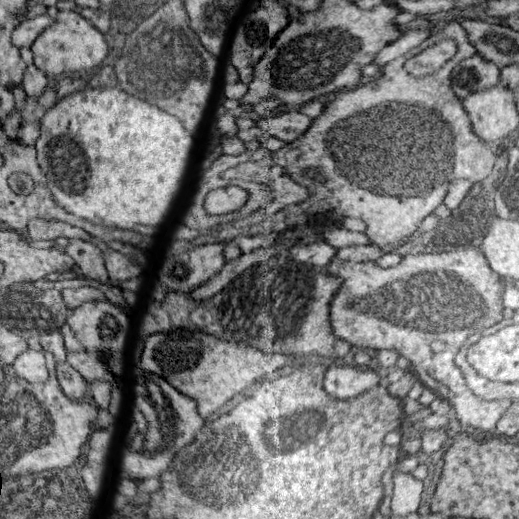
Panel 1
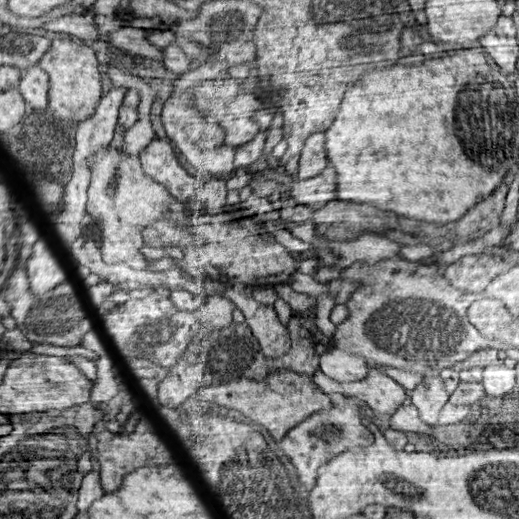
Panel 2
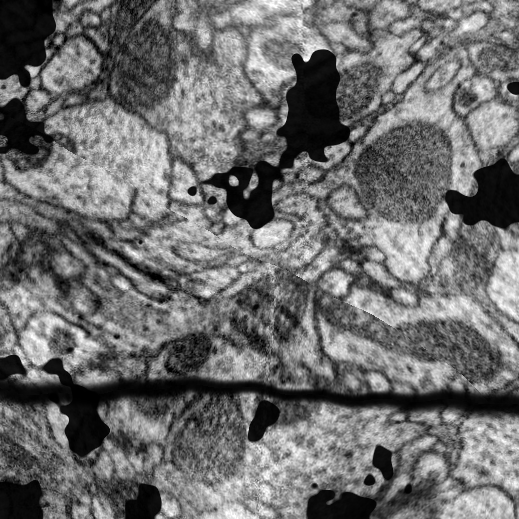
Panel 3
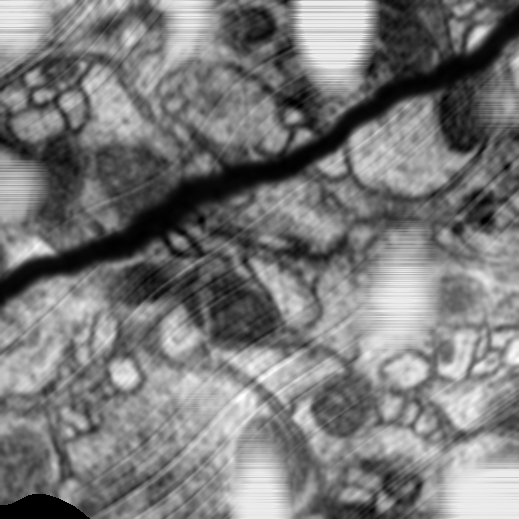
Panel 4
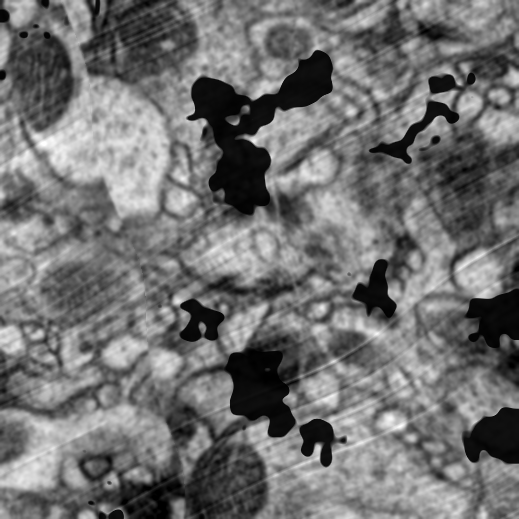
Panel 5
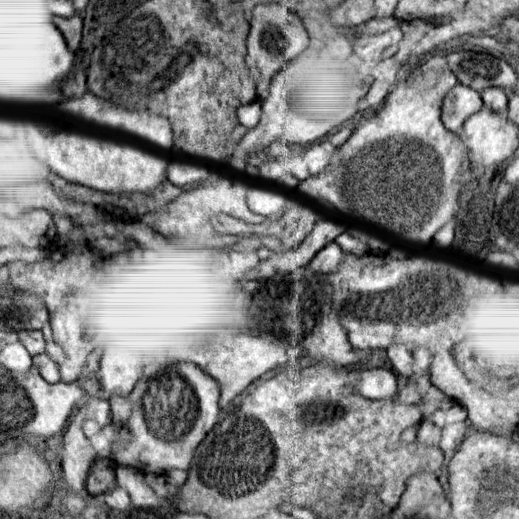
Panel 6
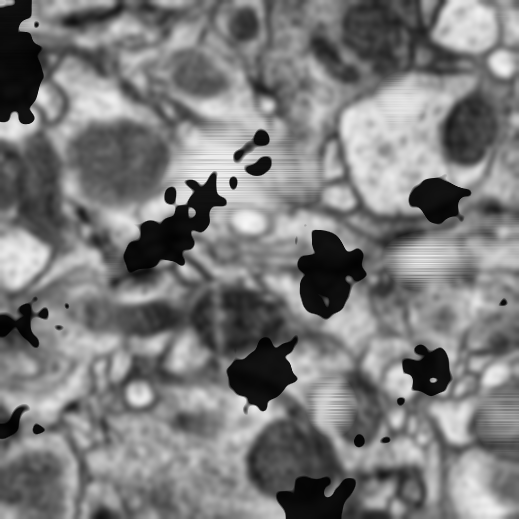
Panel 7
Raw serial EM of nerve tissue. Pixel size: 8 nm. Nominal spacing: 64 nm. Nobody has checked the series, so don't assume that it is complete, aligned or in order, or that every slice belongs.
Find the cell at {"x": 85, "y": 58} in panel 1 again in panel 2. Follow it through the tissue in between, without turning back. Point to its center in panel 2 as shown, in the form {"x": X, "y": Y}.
{"x": 460, "y": 14}

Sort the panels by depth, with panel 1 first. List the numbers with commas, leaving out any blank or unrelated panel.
1, 3, 6, 7, 4, 5, 2

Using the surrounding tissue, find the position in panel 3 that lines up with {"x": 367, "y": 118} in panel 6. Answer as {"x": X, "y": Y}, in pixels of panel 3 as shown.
{"x": 388, "y": 111}

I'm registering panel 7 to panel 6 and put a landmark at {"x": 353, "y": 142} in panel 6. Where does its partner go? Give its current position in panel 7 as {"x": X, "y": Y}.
{"x": 159, "y": 120}

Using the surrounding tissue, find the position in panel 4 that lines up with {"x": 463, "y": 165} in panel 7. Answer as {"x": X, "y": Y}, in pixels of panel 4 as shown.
{"x": 454, "y": 152}

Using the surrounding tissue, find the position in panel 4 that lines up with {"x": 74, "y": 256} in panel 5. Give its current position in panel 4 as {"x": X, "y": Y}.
{"x": 443, "y": 265}

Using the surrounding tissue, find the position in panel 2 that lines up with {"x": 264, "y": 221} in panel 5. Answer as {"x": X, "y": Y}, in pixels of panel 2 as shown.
{"x": 213, "y": 223}

